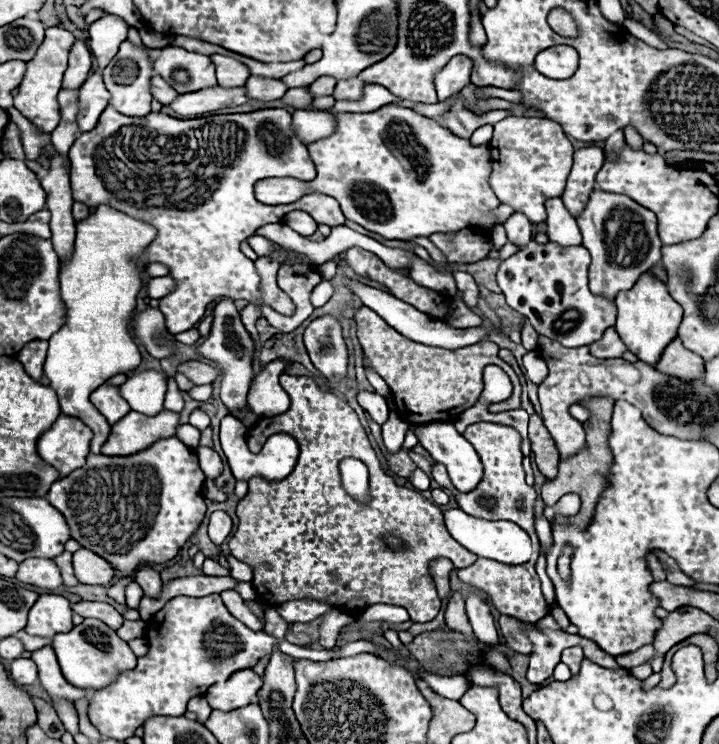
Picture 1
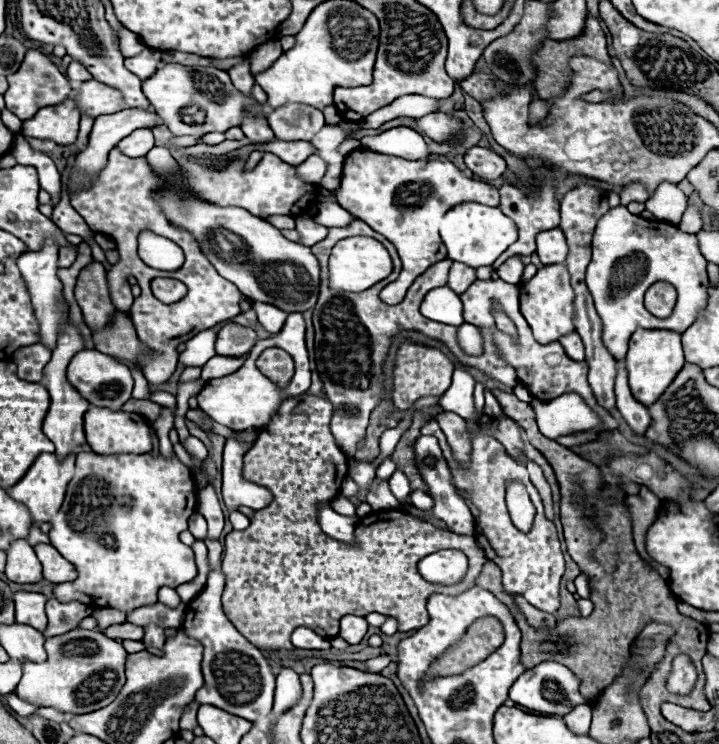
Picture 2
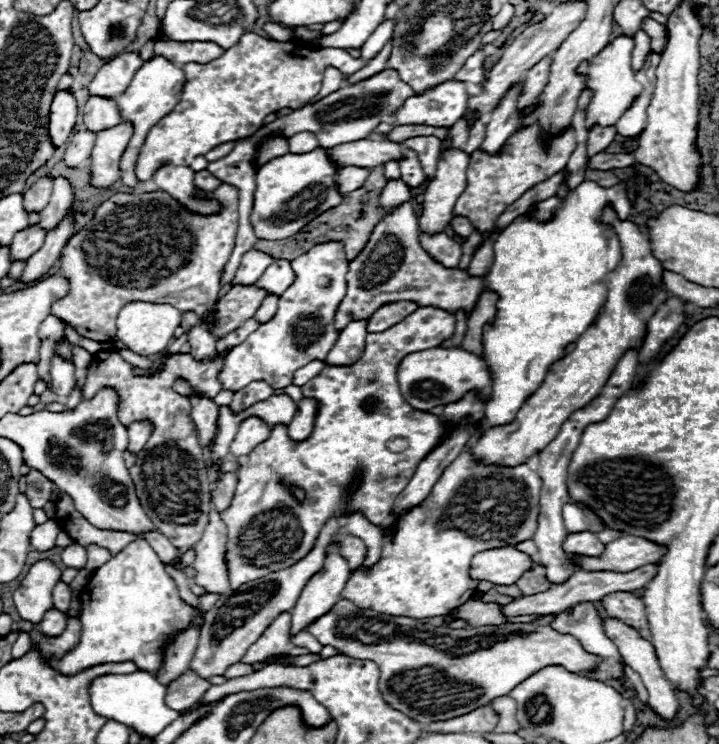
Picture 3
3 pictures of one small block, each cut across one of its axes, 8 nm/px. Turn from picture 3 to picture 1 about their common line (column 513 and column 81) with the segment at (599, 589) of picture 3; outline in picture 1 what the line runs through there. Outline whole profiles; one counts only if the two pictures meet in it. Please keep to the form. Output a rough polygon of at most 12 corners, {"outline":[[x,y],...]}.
{"outline":[[86,602],[74,604],[72,610],[82,618],[102,620],[110,628],[124,622],[110,604]]}

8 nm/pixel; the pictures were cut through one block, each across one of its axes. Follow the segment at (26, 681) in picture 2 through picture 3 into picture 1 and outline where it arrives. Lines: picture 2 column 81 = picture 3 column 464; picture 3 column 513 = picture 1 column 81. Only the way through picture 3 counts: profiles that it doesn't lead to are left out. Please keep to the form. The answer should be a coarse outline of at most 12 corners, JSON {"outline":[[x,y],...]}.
{"outline":[[84,620],[56,634],[64,678],[102,690],[136,656],[116,630]]}

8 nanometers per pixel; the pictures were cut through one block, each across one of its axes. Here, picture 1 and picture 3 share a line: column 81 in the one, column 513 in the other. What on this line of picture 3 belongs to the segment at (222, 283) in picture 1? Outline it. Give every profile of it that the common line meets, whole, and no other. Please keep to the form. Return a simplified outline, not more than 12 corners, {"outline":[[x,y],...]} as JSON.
{"outline":[[532,124],[498,156],[476,150],[454,206],[480,232],[538,182],[566,168],[568,128]]}

